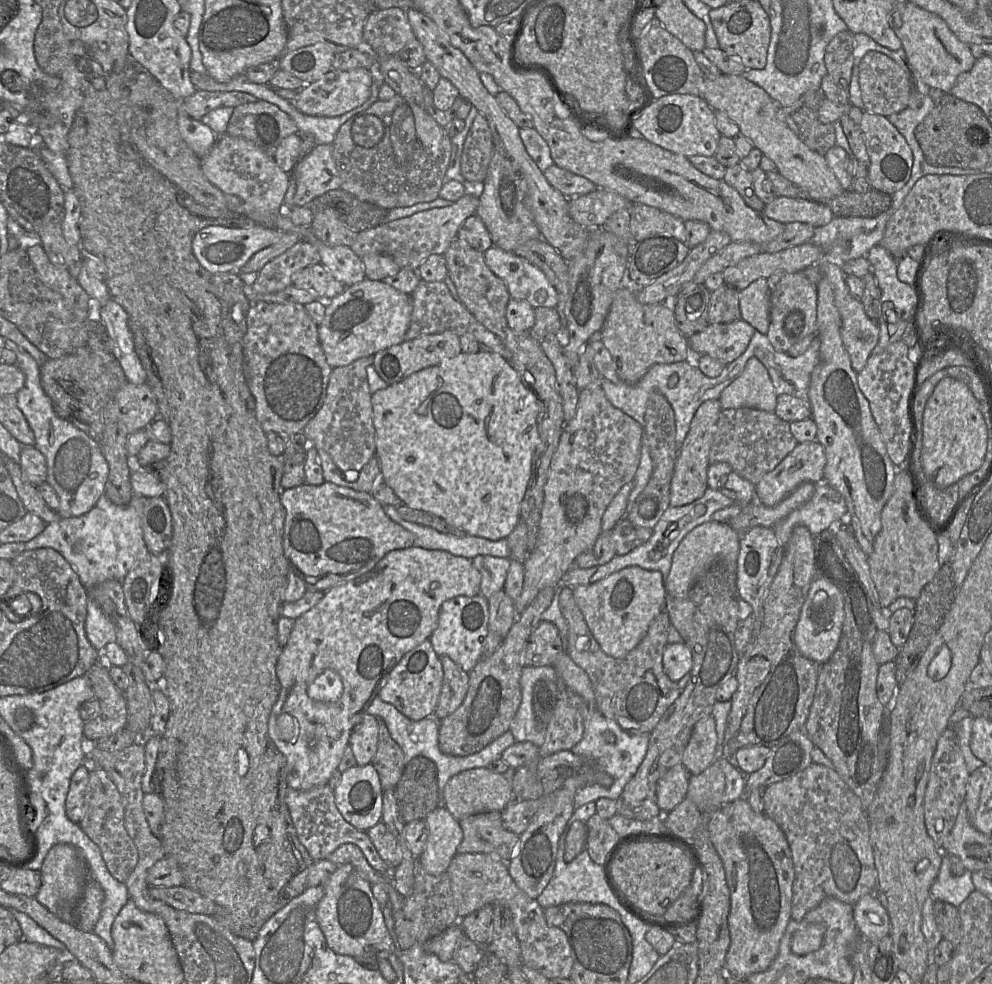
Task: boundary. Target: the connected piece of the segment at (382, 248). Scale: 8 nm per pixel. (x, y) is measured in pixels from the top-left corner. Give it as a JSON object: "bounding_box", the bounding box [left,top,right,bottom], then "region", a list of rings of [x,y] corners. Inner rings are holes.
{"bounding_box":[350,194,479,270],"region":[[[464,194],[449,206],[420,211],[411,216],[383,222],[374,228],[358,232],[350,247],[360,258],[372,253],[385,254],[391,256],[401,268],[418,270],[428,256],[445,253],[457,237],[463,222],[476,214],[478,205],[479,198]]]}

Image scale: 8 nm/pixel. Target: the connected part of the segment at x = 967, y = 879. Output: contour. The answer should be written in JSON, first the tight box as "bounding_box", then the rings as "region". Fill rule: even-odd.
{"bounding_box":[930,854,975,908],"region":[[[943,854],[939,874],[931,886],[930,893],[934,899],[951,903],[957,908],[975,890],[969,870],[961,876],[954,876],[950,870],[949,854]]]}

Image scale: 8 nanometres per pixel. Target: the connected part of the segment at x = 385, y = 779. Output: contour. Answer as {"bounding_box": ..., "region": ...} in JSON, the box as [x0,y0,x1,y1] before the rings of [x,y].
{"bounding_box":[372,719,406,791],"region":[[[377,719],[379,728],[378,749],[372,760],[383,791],[394,790],[406,765],[401,747],[392,739],[385,723]]]}

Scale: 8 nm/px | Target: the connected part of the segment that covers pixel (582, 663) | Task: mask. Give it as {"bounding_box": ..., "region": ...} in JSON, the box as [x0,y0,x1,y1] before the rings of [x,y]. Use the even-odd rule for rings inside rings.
{"bounding_box":[560,588,681,735],"region":[[[573,588],[563,589],[560,610],[568,623],[567,652],[589,676],[597,710],[631,735],[650,734],[681,694],[677,683],[670,680],[663,668],[663,652],[668,644],[669,628],[672,625],[668,613],[662,611],[656,616],[641,642],[625,657],[613,658],[601,649],[591,633],[574,599]]]}

